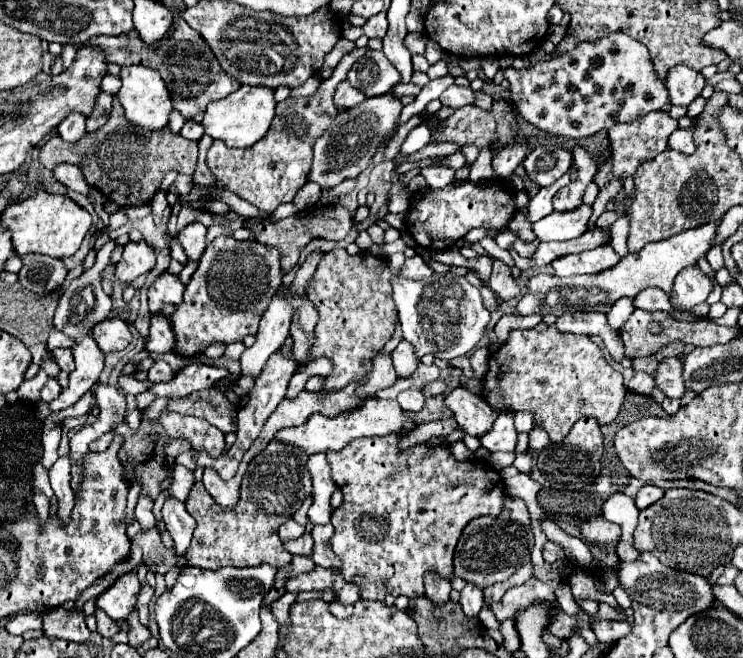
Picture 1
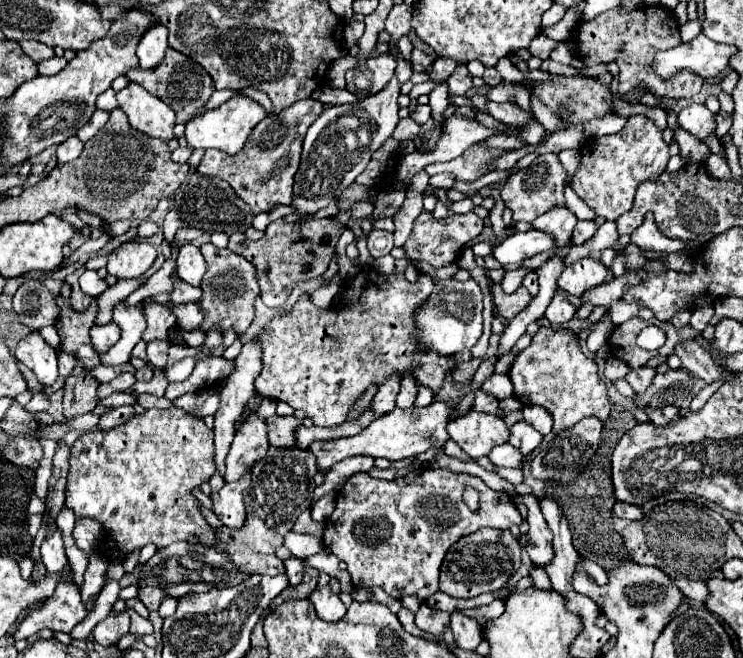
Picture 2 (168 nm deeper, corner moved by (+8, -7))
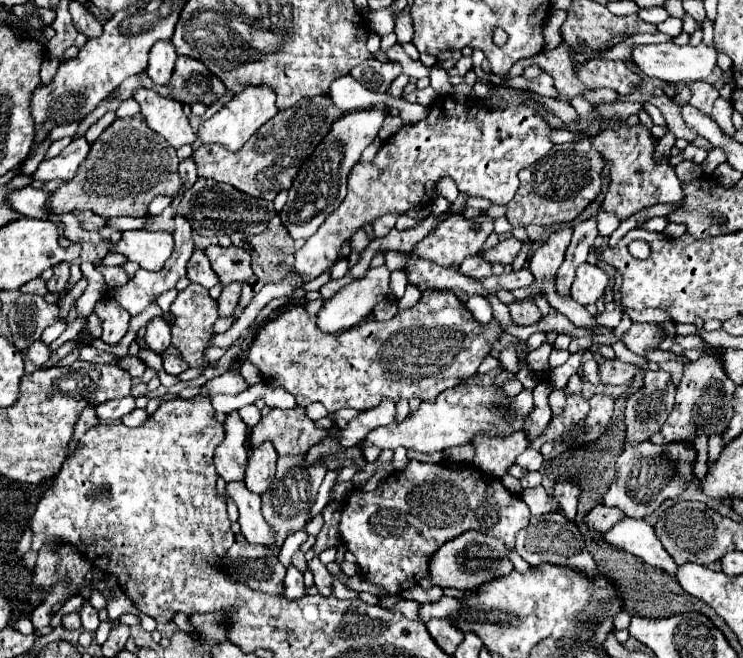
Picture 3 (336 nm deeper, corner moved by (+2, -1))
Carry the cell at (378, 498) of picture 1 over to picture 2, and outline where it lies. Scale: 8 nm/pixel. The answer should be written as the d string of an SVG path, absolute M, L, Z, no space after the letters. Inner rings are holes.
M423 469L419 475L407 475L403 479L373 479L369 473L351 475L345 485L337 491L335 511L325 523L323 545L347 563L347 571L355 587L383 587L393 599L403 599L407 595L427 601L433 593L439 591L439 567L447 549L459 541L463 535L469 535L481 527L509 529L511 525L521 523L521 515L511 503L507 493L489 489L479 477L467 473L453 473L449 469ZM465 487L479 491L479 509L471 511L463 501Z

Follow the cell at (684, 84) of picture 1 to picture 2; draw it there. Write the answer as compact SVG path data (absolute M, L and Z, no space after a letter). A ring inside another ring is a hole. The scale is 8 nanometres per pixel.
M692 103L678 114L679 124L697 139L705 141L705 137L713 131L713 113L699 103Z

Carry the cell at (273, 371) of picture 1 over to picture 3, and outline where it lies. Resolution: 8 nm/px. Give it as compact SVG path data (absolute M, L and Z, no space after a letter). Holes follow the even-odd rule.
M265 443L257 449L249 451L249 465L247 465L247 475L245 475L245 487L251 493L263 495L275 477L275 463L277 463L277 453L273 445Z

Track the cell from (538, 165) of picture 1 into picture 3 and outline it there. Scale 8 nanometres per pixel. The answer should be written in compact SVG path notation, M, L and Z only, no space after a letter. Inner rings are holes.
M583 137L575 143L555 145L537 165L525 167L519 171L521 187L513 201L507 205L507 221L513 227L527 225L567 225L573 223L583 209L597 199L603 185L605 161L599 151L593 149L593 139Z

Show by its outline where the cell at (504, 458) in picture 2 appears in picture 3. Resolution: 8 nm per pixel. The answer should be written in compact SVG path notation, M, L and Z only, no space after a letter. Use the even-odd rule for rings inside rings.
M527 449L525 453L521 453L521 457L517 457L517 465L529 469L529 471L539 471L543 465L543 455L535 449Z

